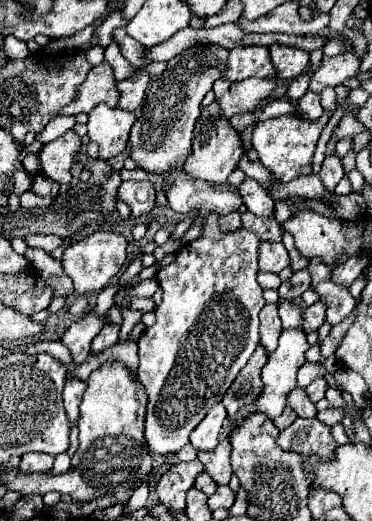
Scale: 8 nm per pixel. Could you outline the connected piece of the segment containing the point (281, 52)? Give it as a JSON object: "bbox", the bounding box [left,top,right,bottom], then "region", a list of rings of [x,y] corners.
{"bbox":[268,43,310,79],"region":[[[272,43],[268,47],[270,51],[270,59],[272,65],[276,69],[276,77],[280,79],[296,79],[298,75],[302,75],[308,65],[310,65],[310,53],[296,49],[296,47],[286,47],[286,45],[278,45]]]}

